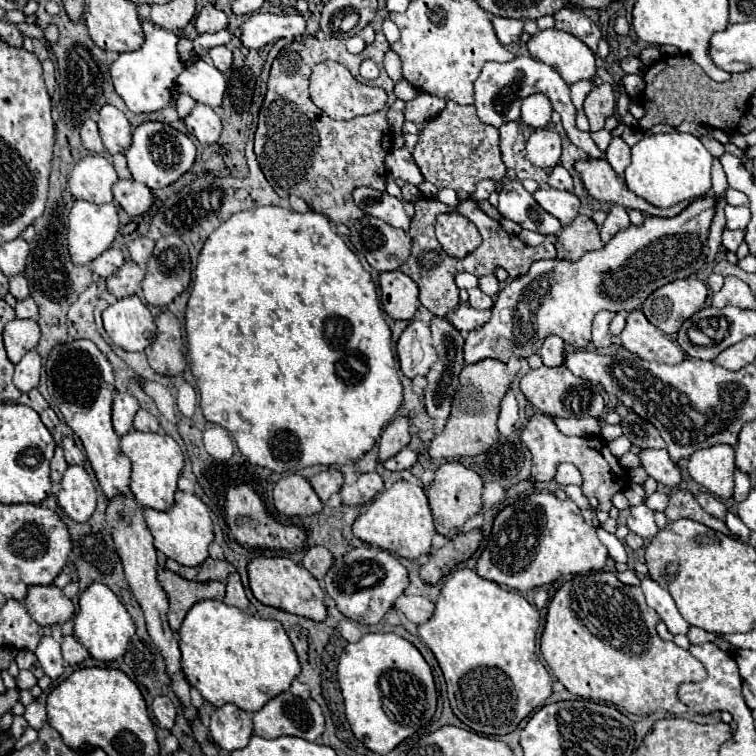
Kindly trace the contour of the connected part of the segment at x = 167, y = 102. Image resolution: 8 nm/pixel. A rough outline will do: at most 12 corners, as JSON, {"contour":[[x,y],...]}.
{"contour":[[143,22],[145,44],[109,68],[135,114],[171,106],[181,60],[177,34]]}

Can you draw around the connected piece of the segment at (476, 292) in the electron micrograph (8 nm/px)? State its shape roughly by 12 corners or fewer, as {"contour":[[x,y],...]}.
{"contour":[[479,288],[469,290],[469,304],[477,310],[493,308],[493,298]]}

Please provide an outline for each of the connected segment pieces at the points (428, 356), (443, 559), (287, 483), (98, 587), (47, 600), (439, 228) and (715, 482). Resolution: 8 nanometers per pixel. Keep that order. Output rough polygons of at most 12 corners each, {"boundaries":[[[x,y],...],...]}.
{"boundaries":[[[413,320],[397,342],[401,372],[425,376],[437,360],[429,324]],[[481,530],[459,532],[421,564],[419,576],[437,584],[469,560],[483,540]],[[299,474],[275,484],[273,504],[285,516],[311,516],[323,502]],[[109,586],[79,594],[75,638],[93,658],[123,656],[135,622]],[[55,584],[31,586],[23,604],[41,626],[75,612]],[[459,212],[437,216],[435,234],[453,258],[481,246],[475,224]],[[697,450],[689,474],[711,494],[733,496],[735,450]]]}

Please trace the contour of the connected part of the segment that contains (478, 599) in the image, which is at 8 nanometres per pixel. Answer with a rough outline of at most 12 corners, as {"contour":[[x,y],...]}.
{"contour":[[457,568],[419,636],[453,714],[503,736],[551,696],[539,612]]}

